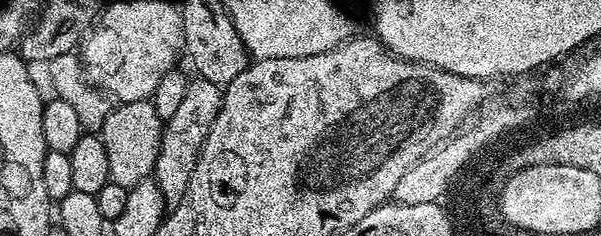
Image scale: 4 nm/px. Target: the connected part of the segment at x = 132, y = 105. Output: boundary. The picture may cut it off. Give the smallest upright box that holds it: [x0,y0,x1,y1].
[98,98,165,188]

